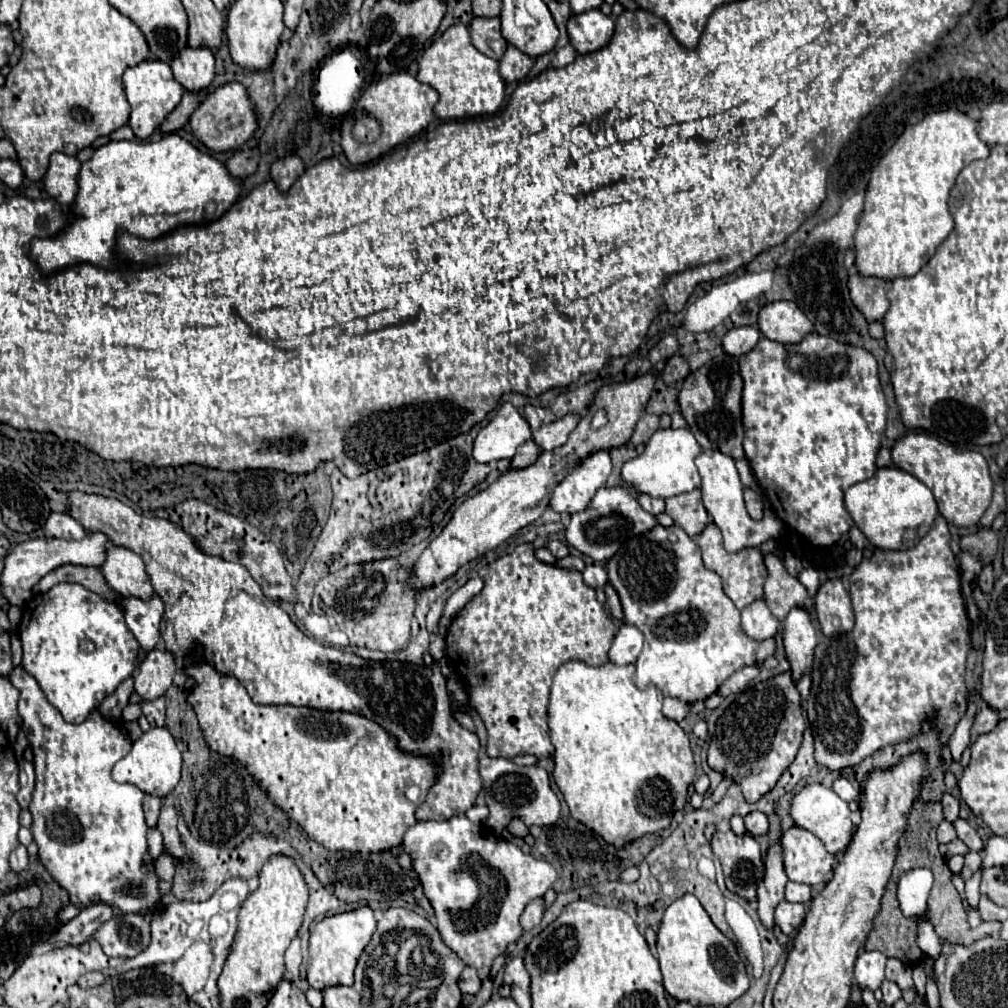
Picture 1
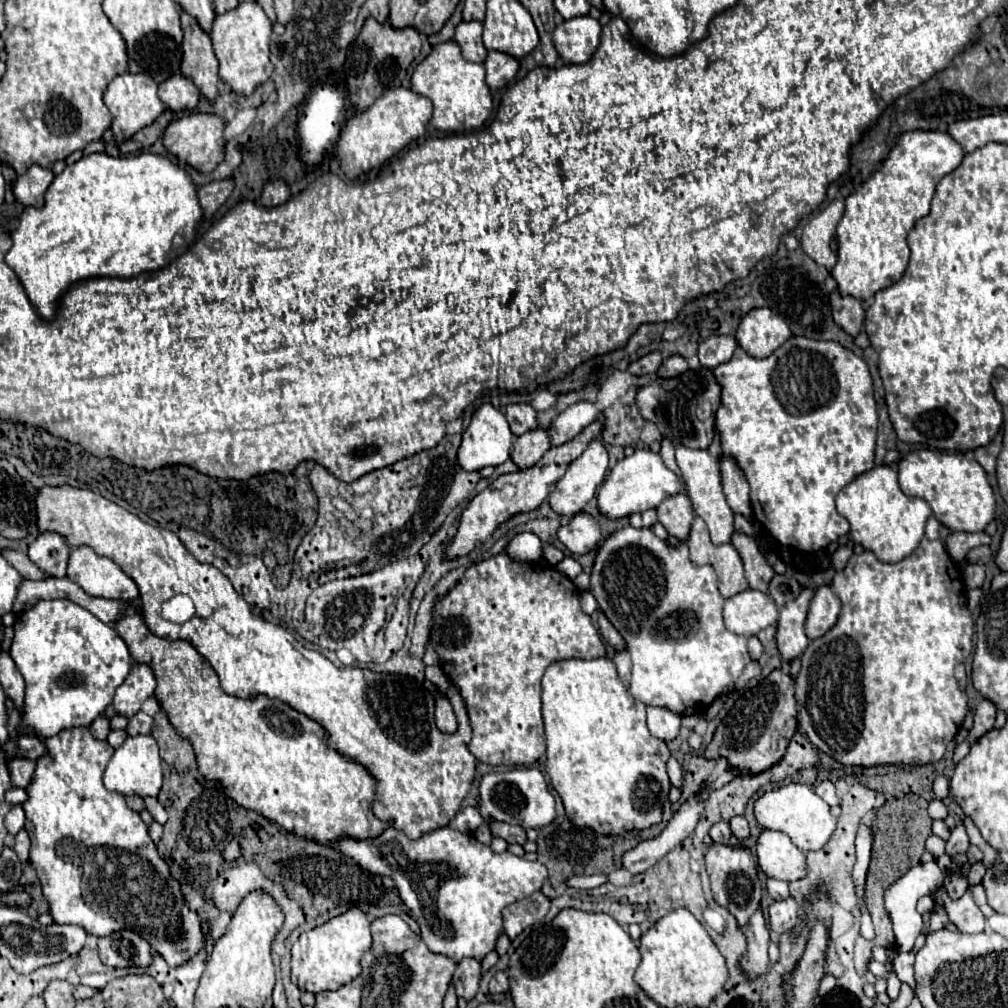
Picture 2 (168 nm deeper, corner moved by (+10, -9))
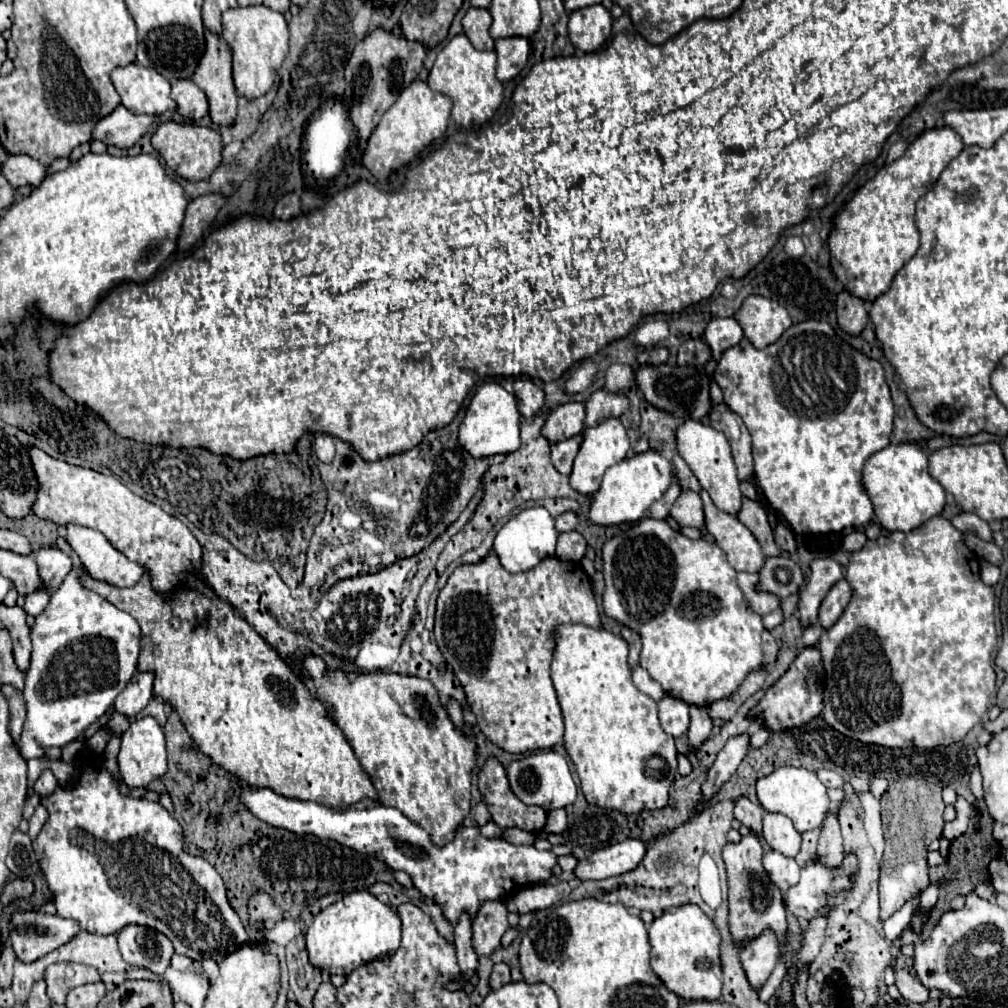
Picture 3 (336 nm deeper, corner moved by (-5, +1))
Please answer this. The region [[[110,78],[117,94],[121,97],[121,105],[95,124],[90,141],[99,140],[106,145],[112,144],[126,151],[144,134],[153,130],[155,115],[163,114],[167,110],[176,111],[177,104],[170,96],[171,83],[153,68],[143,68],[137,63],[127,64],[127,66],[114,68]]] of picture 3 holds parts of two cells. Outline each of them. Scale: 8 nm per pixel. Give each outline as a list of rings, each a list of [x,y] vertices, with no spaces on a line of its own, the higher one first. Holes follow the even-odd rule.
[[[127,64],[114,68],[110,78],[121,104],[133,114],[155,116],[167,110],[176,111],[177,104],[170,96],[171,83],[153,68]]]
[[[122,104],[117,106],[111,114],[104,116],[97,124],[95,124],[92,132],[90,141],[99,140],[104,142],[106,145],[112,144],[113,146],[126,151],[133,147],[141,137],[153,130],[154,115],[148,114],[133,114],[123,106]]]

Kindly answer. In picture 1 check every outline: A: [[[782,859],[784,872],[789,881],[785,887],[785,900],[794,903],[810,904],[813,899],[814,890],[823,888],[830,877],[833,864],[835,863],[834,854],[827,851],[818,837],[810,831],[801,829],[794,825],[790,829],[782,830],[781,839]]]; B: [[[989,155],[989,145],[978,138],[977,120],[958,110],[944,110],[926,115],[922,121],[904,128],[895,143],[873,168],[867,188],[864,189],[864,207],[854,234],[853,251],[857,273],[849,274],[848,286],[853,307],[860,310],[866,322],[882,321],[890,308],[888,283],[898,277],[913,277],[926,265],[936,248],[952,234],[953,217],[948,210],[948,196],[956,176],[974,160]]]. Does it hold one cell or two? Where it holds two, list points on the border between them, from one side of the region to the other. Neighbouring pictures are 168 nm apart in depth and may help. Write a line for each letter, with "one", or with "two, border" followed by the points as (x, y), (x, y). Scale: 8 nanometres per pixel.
A: two, border (789, 880), (804, 882), (814, 889)
B: two, border (857, 271), (860, 275), (876, 276), (884, 278), (888, 282)

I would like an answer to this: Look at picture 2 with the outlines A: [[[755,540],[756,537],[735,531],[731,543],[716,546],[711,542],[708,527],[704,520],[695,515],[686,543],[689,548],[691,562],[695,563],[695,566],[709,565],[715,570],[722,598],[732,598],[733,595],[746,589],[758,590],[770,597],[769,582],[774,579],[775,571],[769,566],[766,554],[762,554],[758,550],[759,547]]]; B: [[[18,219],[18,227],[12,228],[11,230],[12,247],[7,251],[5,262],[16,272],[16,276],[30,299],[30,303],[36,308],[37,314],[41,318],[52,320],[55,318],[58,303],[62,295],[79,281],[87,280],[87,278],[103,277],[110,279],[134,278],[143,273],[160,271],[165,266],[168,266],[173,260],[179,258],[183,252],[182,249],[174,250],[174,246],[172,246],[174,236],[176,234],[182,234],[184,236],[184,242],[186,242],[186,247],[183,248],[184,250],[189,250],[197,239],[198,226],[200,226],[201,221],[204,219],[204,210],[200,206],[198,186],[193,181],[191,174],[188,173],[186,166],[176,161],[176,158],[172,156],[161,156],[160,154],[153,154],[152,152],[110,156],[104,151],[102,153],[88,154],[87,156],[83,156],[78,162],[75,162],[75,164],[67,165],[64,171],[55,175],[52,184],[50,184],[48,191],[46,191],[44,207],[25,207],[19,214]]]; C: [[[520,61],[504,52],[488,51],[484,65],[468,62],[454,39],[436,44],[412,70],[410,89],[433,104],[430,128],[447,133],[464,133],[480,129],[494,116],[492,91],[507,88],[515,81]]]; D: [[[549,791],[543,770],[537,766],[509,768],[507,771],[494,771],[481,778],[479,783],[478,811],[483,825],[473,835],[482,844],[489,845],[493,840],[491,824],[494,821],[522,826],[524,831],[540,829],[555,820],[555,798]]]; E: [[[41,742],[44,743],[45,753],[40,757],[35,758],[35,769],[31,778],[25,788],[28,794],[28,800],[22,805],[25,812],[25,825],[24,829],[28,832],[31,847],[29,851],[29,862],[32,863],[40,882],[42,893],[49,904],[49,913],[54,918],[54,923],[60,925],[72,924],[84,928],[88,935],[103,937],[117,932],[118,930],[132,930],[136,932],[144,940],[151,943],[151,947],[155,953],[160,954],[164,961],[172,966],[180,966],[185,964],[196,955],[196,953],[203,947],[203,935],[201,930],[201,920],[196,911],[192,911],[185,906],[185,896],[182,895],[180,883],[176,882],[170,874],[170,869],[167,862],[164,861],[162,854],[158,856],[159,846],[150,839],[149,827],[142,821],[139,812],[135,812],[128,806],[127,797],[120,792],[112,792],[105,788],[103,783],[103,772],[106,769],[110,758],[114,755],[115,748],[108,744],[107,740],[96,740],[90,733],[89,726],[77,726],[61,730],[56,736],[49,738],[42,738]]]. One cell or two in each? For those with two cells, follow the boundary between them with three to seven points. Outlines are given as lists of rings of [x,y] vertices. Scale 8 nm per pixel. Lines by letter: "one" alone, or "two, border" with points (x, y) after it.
A: two, border (731, 542), (742, 562), (745, 579), (749, 588)
B: one
C: two, border (484, 65), (485, 83), (492, 90)
D: one
E: one

